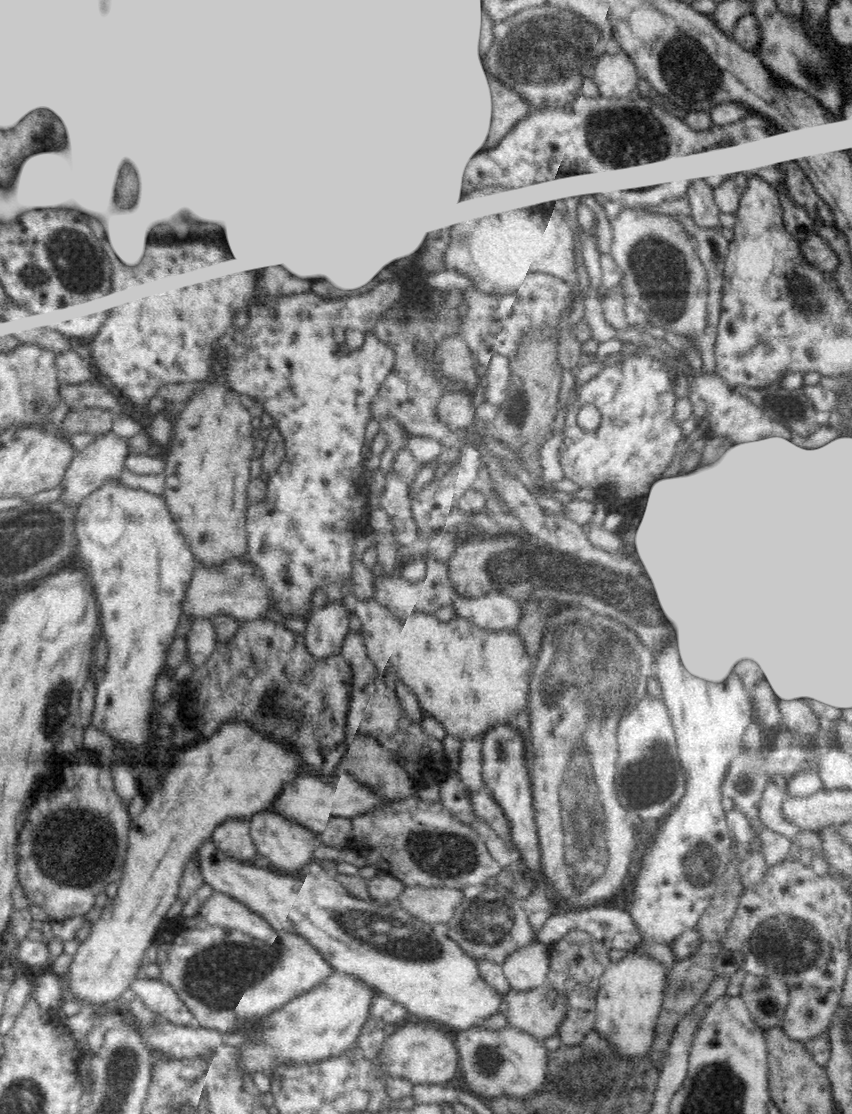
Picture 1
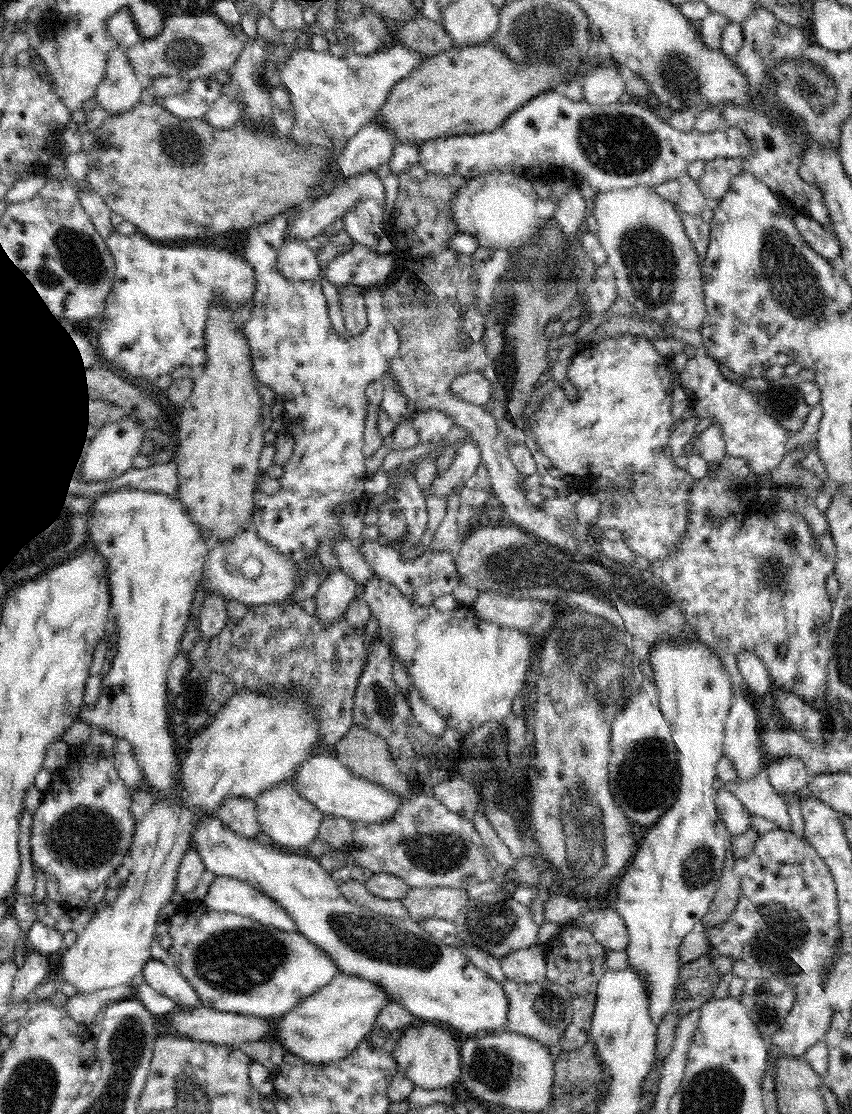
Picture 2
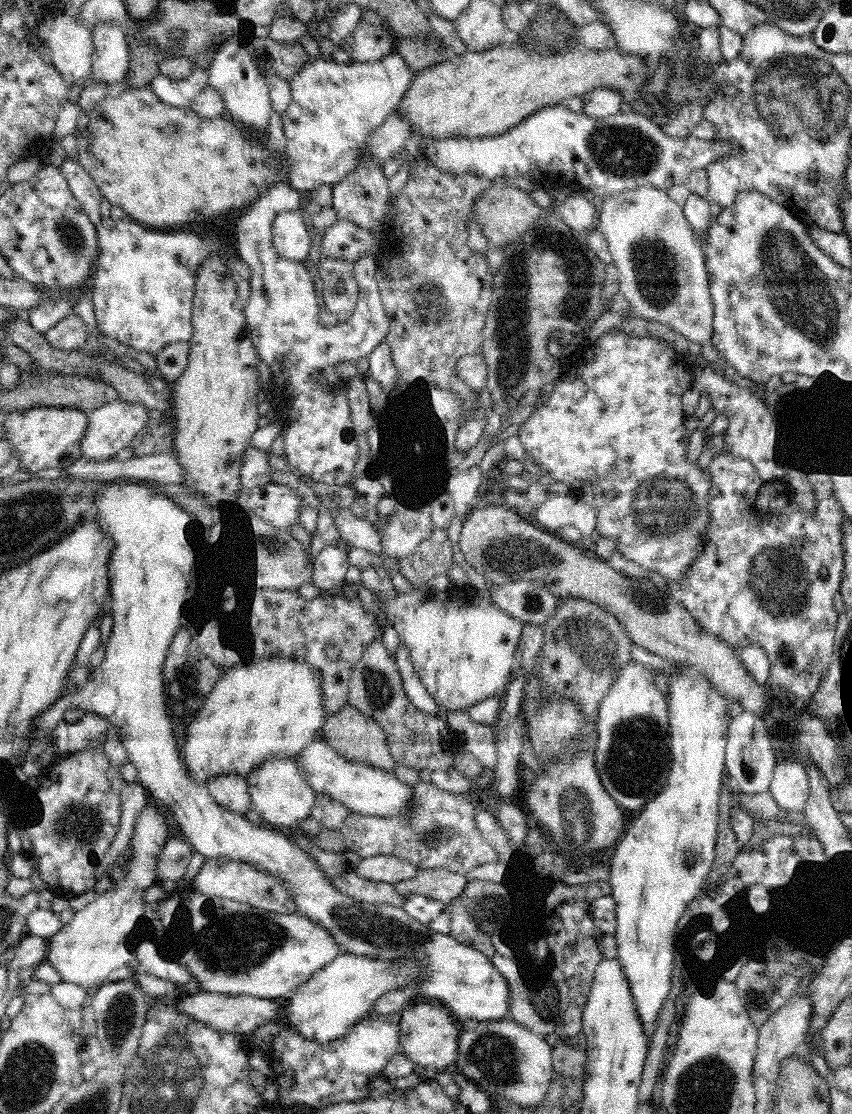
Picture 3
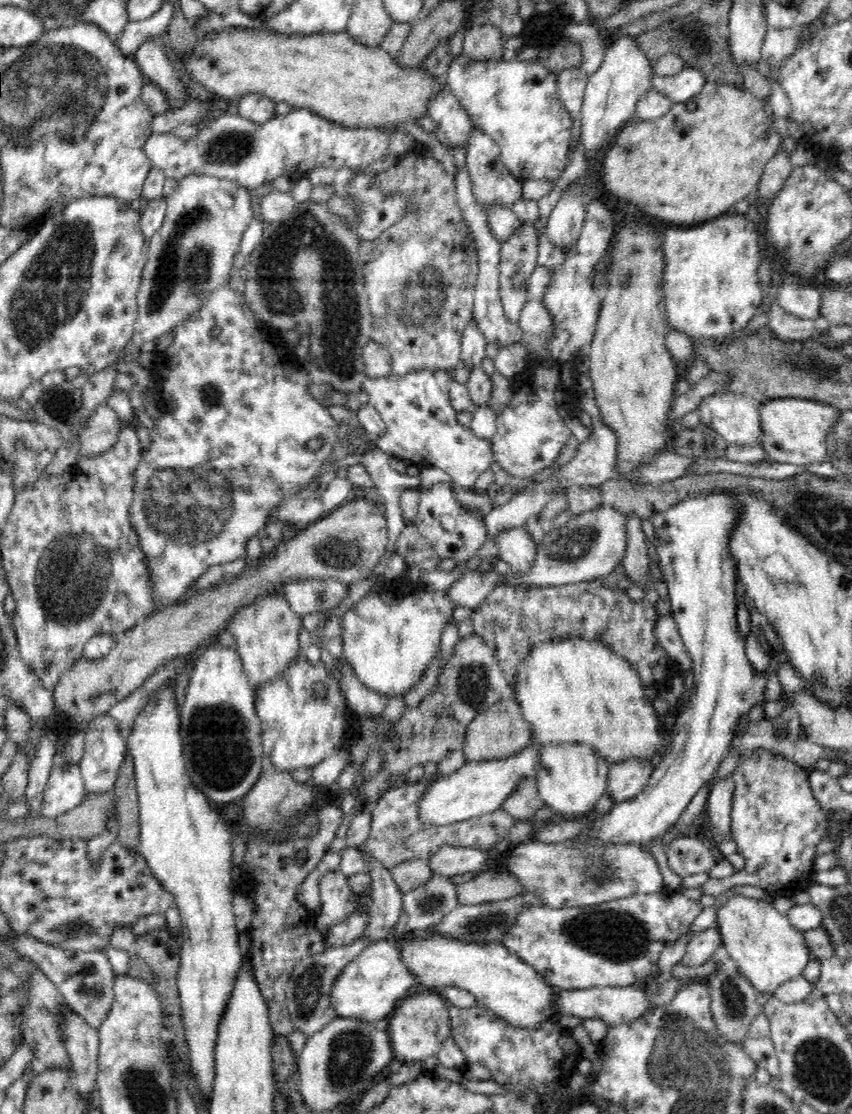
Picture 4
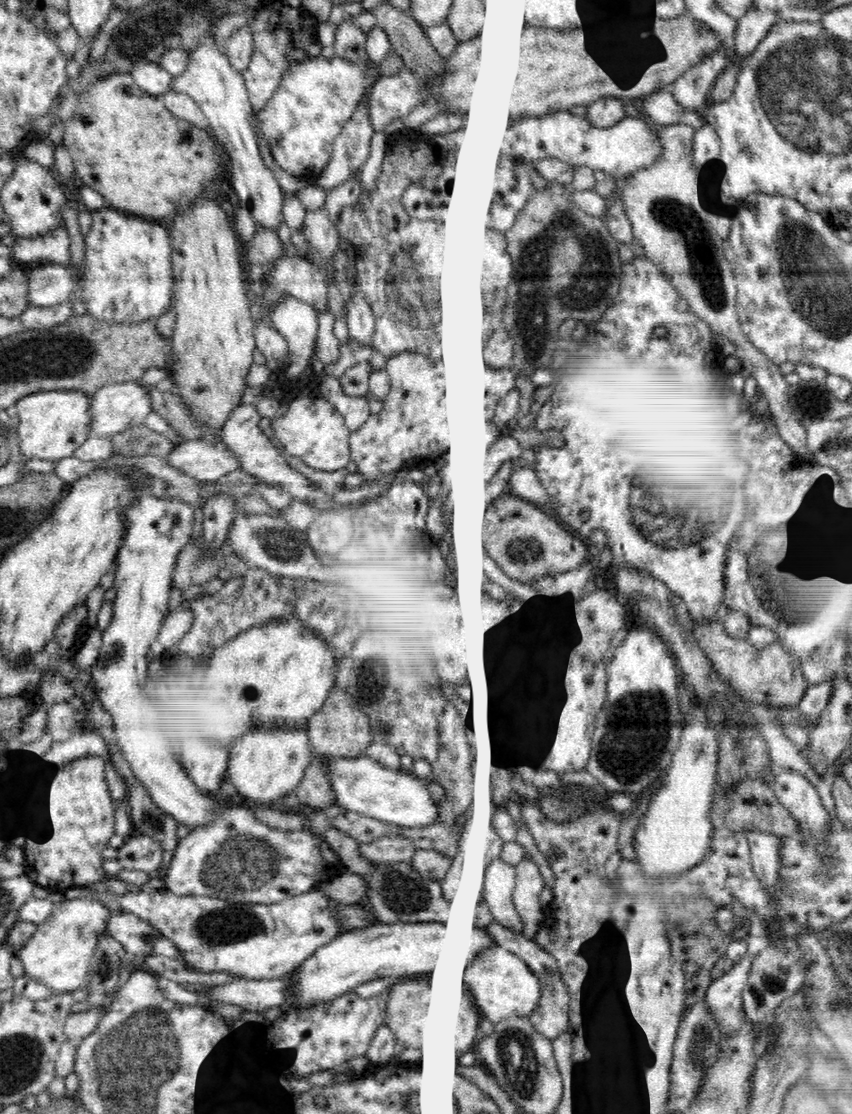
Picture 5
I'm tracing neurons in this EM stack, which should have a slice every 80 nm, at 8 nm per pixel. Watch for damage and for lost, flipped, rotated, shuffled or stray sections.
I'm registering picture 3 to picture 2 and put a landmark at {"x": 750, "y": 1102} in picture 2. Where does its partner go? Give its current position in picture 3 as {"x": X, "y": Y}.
{"x": 744, "y": 1092}

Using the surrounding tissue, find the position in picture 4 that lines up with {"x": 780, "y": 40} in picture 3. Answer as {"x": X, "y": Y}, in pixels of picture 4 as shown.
{"x": 71, "y": 40}

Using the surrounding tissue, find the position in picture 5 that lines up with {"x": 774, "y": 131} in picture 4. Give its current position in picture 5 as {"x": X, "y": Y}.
{"x": 68, "y": 131}

